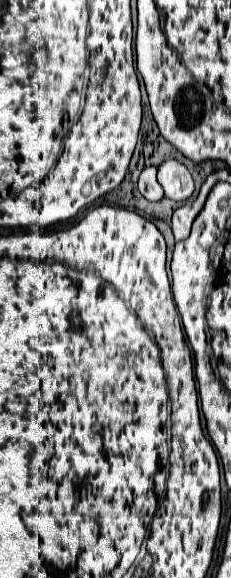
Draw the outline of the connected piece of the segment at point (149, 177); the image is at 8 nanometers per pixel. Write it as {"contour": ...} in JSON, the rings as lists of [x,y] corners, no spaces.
{"contour":[[[148,166],[142,170],[142,174],[138,178],[138,190],[146,200],[152,200],[152,202],[156,202],[164,196],[162,188],[156,180],[156,166]]]}

